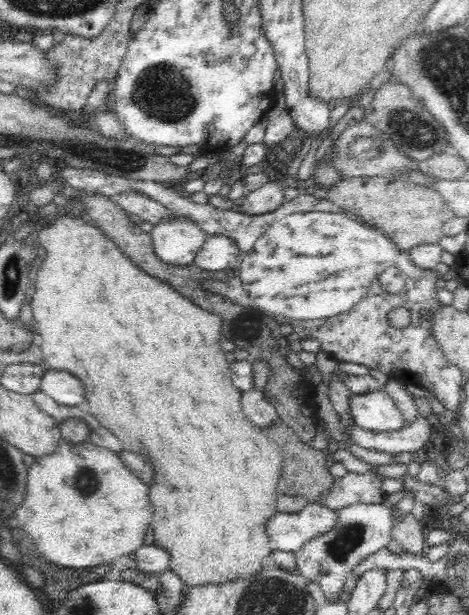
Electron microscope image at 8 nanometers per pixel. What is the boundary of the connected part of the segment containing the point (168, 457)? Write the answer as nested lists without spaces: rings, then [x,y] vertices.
[[[60,213],[46,222],[46,228],[38,232],[38,241],[43,249],[47,249],[47,257],[36,272],[35,294],[31,306],[33,319],[39,331],[39,342],[43,351],[44,362],[51,371],[67,371],[75,375],[85,384],[86,398],[90,406],[90,413],[99,424],[109,432],[113,432],[119,442],[123,442],[123,450],[129,452],[145,452],[145,456],[153,466],[153,484],[151,502],[155,514],[151,518],[151,530],[155,534],[155,545],[163,547],[169,553],[169,568],[175,573],[183,586],[196,587],[201,585],[220,585],[238,581],[239,578],[251,578],[271,565],[269,555],[274,551],[271,548],[266,522],[278,513],[276,505],[278,480],[284,464],[284,453],[276,441],[266,431],[255,427],[242,411],[242,393],[232,383],[230,364],[231,357],[223,352],[219,341],[222,339],[222,319],[215,314],[202,310],[178,294],[171,286],[162,284],[159,279],[147,275],[137,266],[133,265],[127,255],[123,255],[115,243],[94,223],[91,223],[82,214]]]

